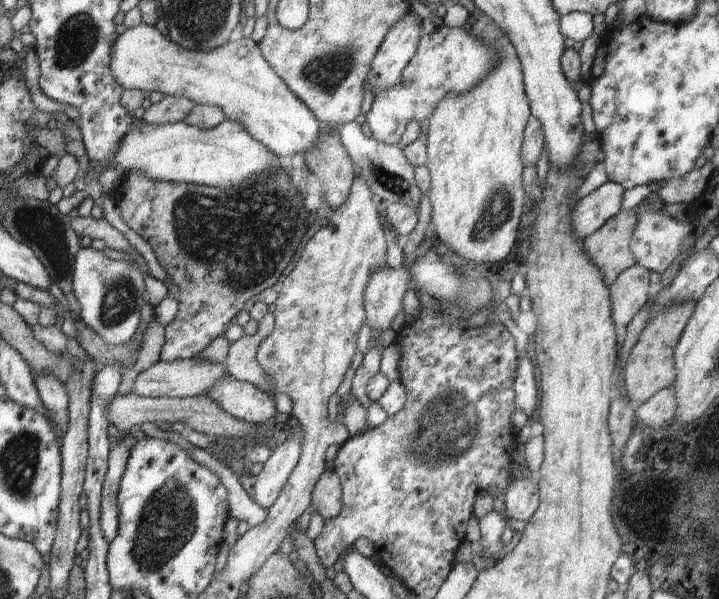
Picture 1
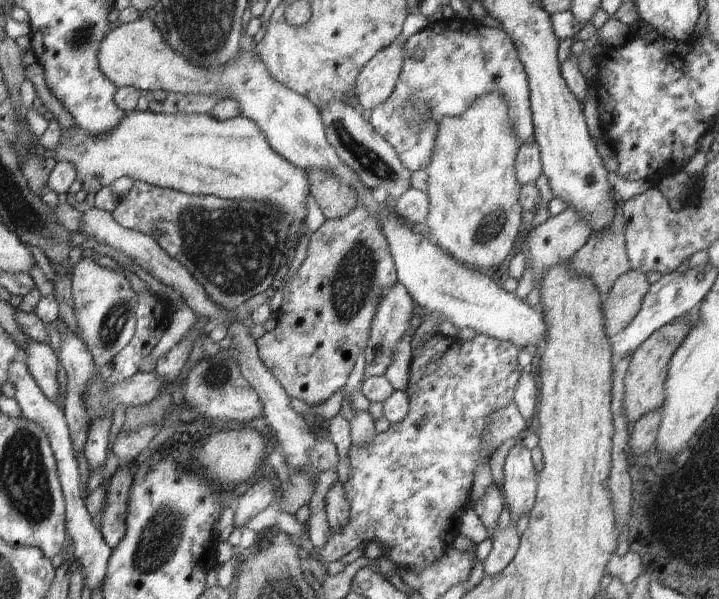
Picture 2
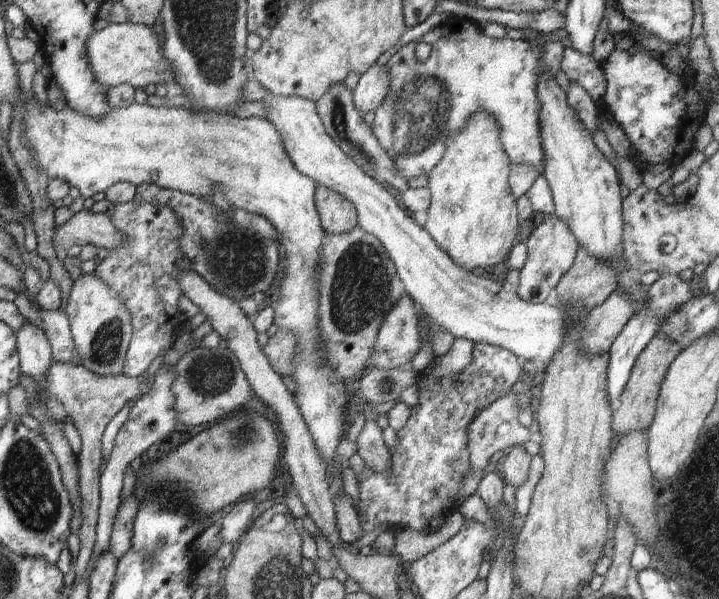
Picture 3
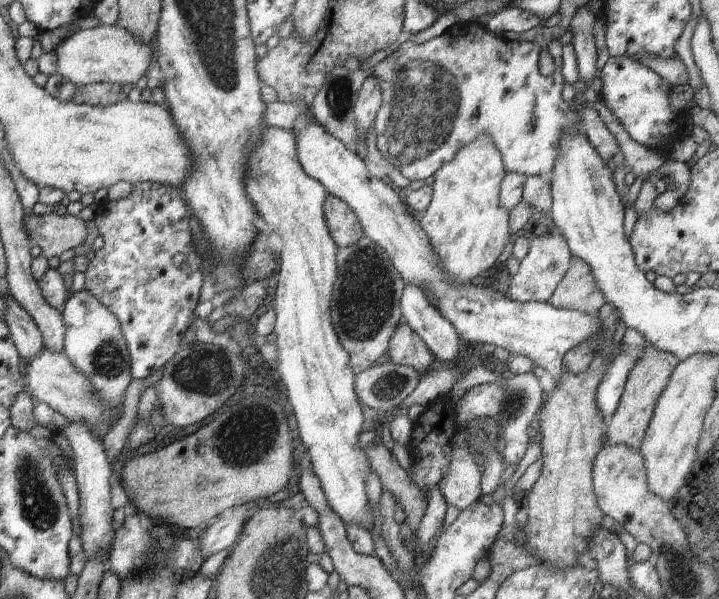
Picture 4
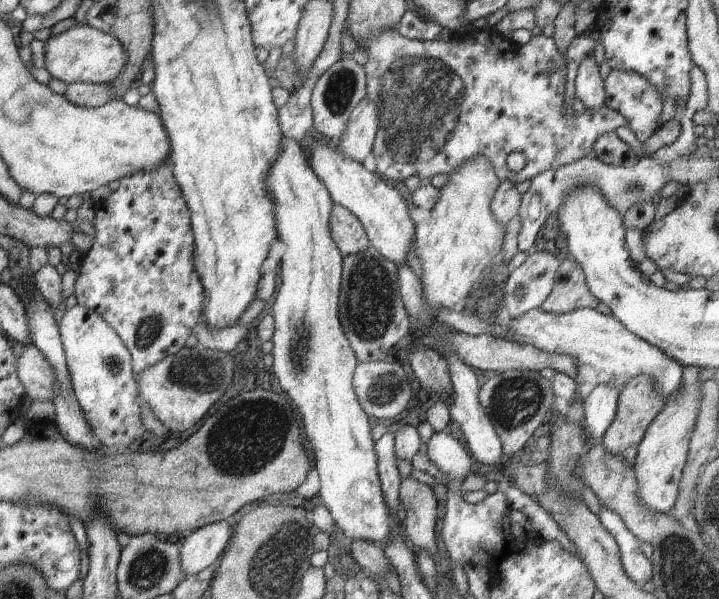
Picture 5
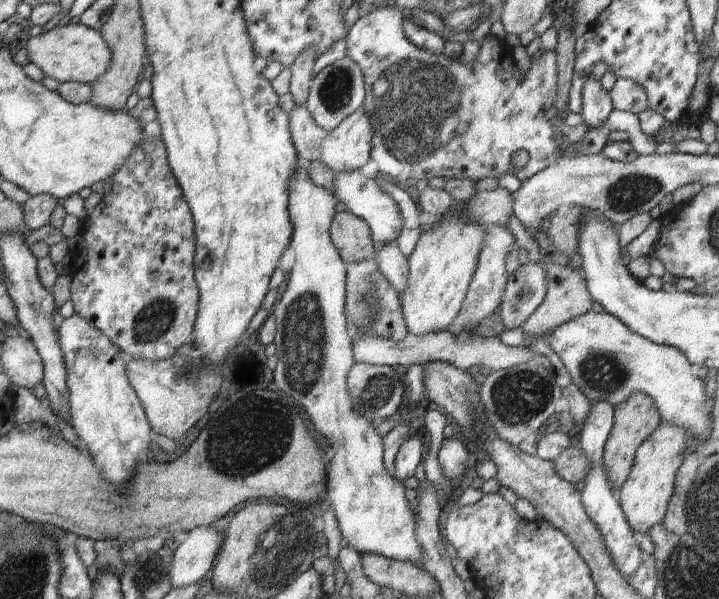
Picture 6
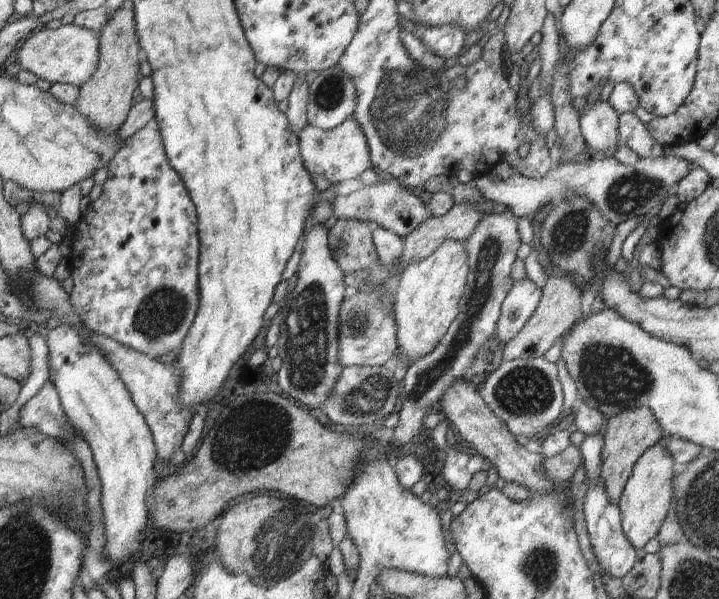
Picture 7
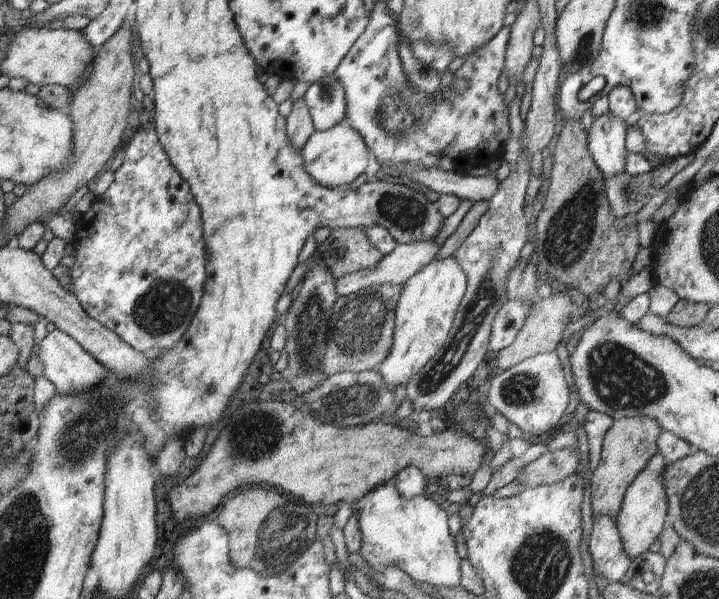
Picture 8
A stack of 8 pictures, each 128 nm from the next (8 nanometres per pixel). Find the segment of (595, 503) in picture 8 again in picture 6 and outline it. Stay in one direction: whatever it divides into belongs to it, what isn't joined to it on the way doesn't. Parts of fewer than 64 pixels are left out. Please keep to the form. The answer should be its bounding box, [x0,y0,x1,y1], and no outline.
[602,392,662,490]

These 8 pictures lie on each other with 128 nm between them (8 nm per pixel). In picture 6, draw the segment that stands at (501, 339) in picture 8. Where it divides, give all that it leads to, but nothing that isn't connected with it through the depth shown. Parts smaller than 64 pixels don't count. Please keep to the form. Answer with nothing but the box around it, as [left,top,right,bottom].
[500,261,547,330]

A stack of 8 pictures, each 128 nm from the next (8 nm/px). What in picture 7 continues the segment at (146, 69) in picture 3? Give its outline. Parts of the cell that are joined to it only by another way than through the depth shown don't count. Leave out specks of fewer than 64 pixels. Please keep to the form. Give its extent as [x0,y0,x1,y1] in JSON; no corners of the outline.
[17,24,99,87]

